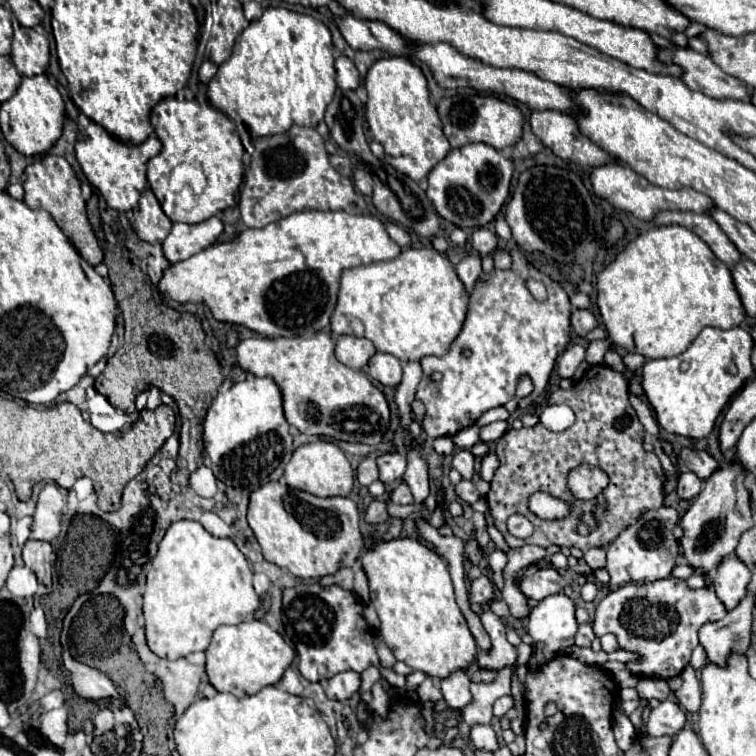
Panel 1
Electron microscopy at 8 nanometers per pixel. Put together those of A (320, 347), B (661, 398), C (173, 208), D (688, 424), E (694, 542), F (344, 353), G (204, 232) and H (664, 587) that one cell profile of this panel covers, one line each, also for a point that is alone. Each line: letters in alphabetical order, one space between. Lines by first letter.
A
B D
C
E
F
G
H

